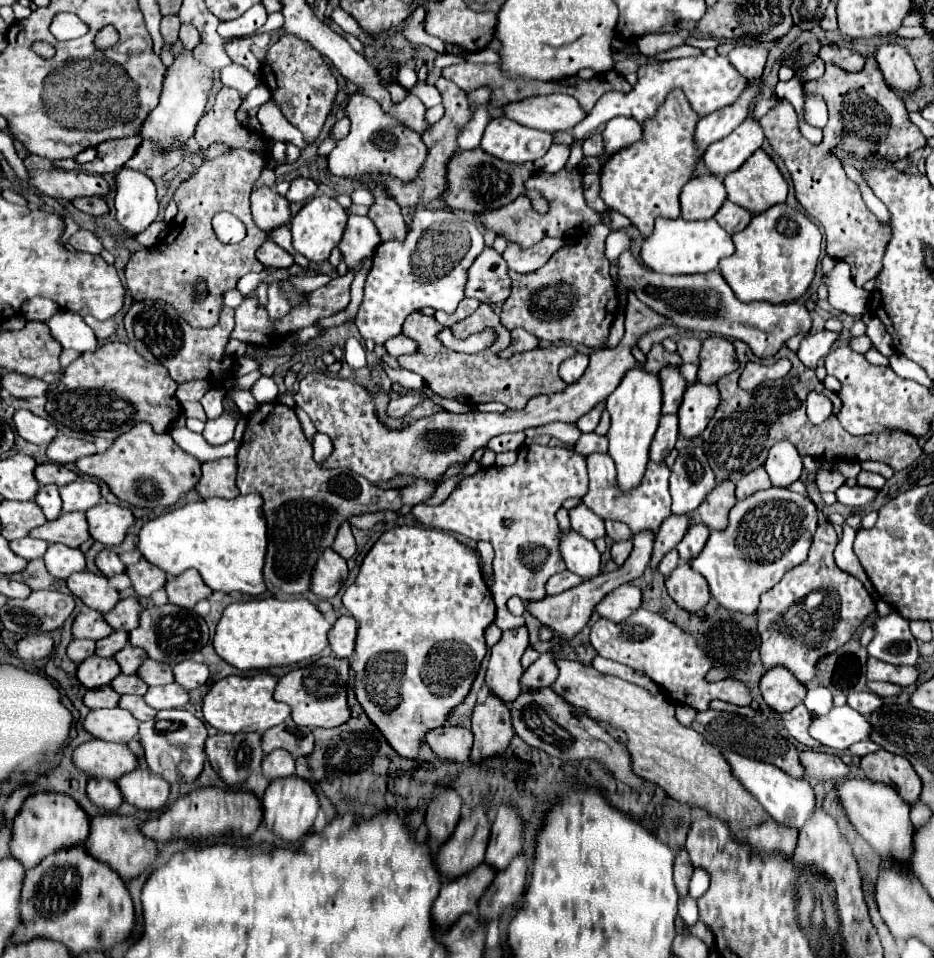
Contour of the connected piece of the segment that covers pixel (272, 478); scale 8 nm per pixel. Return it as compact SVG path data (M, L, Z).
M280 402L260 404L252 414L248 414L244 438L236 458L238 458L236 486L240 488L240 494L256 492L264 500L264 518L268 524L268 552L266 552L266 564L264 564L264 582L268 592L282 598L308 592L310 572L316 558L322 554L324 548L332 546L338 526L346 522L350 516L364 514L364 512L378 512L378 510L396 512L400 510L400 504L416 506L428 500L436 490L436 484L428 484L424 480L414 480L408 488L402 488L402 490L380 490L378 486L372 486L366 478L352 474L350 470L344 470L344 468L324 470L314 462L310 454L310 444L304 438L302 426L294 410Z

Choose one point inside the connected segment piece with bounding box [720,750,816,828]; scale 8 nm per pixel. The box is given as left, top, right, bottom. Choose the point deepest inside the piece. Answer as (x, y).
(789, 802)

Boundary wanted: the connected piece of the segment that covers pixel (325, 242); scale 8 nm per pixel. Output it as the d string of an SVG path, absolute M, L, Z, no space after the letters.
M320 196L320 198L312 198L310 202L306 202L302 206L302 210L292 218L290 222L290 232L292 232L292 242L294 242L294 248L306 256L310 262L314 264L322 264L330 258L330 252L332 248L338 246L342 234L344 234L344 228L346 228L346 220L348 220L348 214L346 210L334 200L334 198L328 198L328 196Z

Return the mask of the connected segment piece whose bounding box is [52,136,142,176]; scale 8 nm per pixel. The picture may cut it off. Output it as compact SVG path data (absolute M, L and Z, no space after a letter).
M140 136L132 138L122 138L122 140L112 140L112 142L102 142L96 152L98 156L88 162L88 164L76 164L74 160L54 160L54 168L70 170L70 168L80 168L90 174L114 174L118 168L124 166L128 158L132 158L132 152L136 152L136 146L140 144Z

